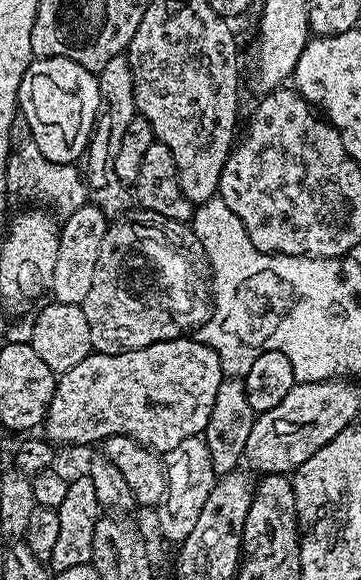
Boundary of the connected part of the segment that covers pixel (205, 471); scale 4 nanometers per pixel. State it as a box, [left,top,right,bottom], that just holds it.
[155,436,218,543]

